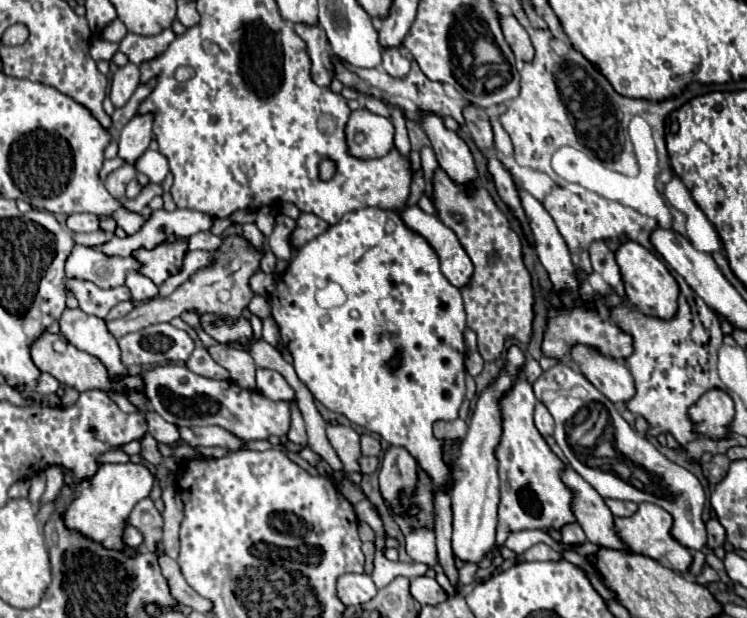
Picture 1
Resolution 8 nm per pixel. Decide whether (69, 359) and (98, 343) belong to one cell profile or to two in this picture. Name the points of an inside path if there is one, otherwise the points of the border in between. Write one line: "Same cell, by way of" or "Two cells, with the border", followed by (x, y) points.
Two cells, with the border (66, 343), (70, 343), (72, 346), (76, 346), (78, 350), (83, 350), (98, 358), (106, 367), (109, 377), (113, 381)

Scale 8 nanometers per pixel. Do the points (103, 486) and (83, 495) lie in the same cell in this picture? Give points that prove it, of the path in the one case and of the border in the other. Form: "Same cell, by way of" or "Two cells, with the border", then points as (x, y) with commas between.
Same cell, by way of (97, 500)

